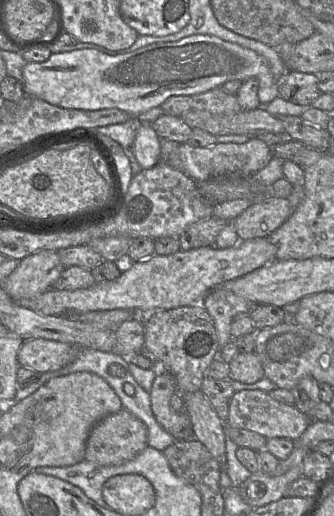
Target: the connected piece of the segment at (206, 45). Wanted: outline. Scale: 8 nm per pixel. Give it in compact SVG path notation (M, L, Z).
M209 34L157 42L118 55L108 55L96 49L52 53L46 61L27 62L23 68L23 88L27 96L68 109L118 108L131 117L161 106L170 96L193 96L221 87L227 81L250 78L258 81L260 107L279 96L277 79L260 55Z

